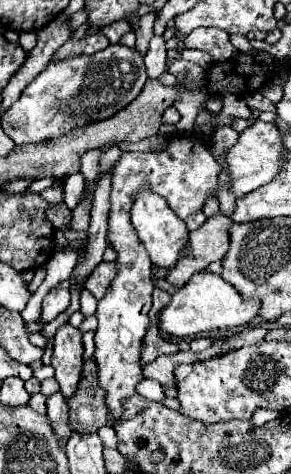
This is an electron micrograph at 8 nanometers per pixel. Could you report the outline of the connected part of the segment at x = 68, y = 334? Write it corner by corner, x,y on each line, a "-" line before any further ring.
63,324
53,340
53,358
51,366
55,368
55,378
61,386
61,394
71,398
75,386
79,386
83,370
83,344
81,332
69,324

